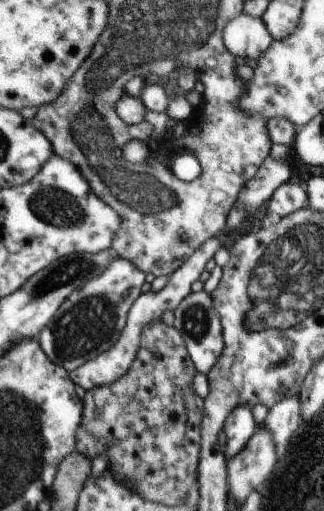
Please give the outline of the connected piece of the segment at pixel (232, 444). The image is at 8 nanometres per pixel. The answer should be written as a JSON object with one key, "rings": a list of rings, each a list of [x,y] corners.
{"rings":[[[249,406],[237,407],[233,410],[228,416],[228,422],[225,423],[225,454],[230,458],[239,455],[251,441],[255,428],[257,426]]]}

